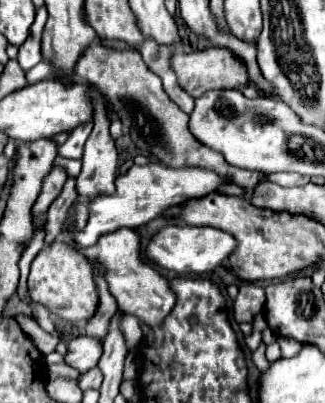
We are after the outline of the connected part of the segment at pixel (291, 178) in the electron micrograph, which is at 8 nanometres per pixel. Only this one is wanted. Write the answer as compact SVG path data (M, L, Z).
M272 173L272 175L268 175L268 181L278 183L282 187L294 187L294 185L298 185L298 179L304 179L304 177L298 173Z

